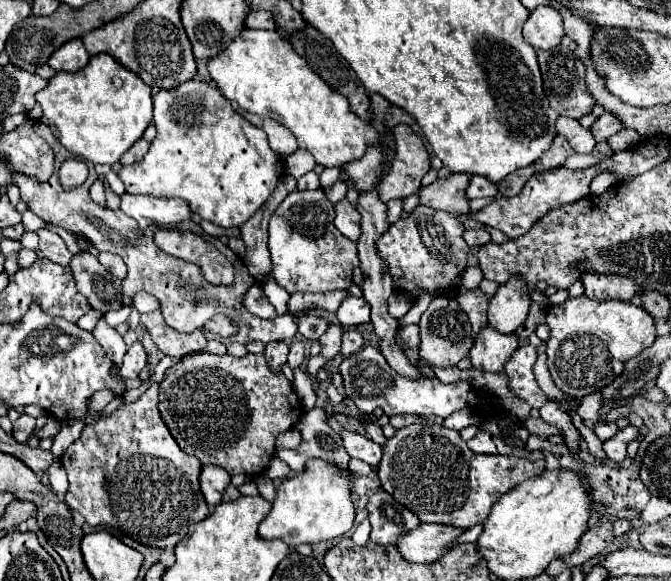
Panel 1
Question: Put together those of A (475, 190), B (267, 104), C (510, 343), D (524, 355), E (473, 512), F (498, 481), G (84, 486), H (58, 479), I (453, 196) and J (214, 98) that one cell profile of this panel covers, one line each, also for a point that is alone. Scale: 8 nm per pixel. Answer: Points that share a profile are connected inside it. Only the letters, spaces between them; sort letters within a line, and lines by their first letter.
A
B
C
D
E F
G
H
I
J

